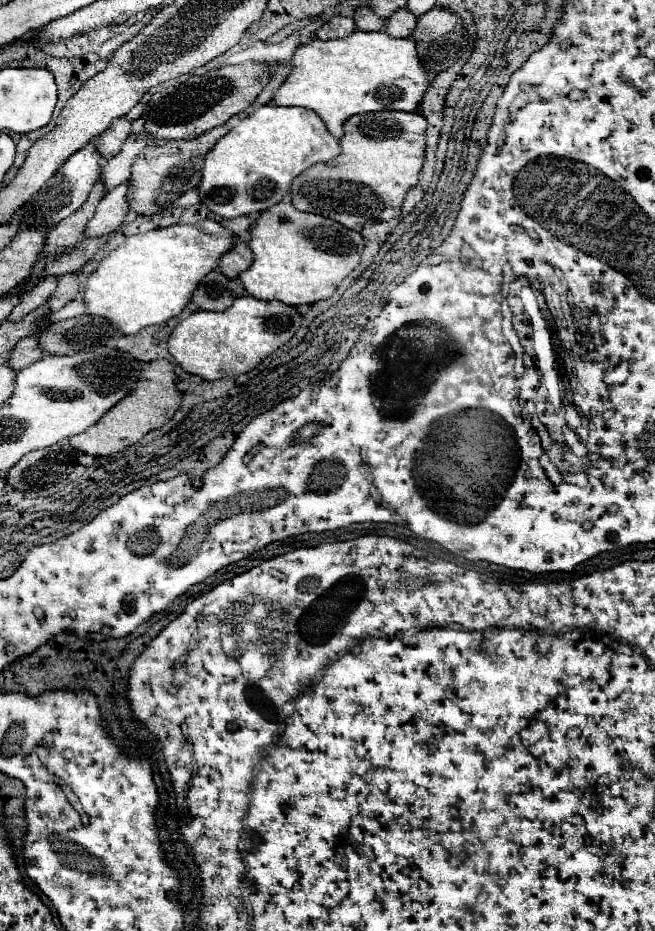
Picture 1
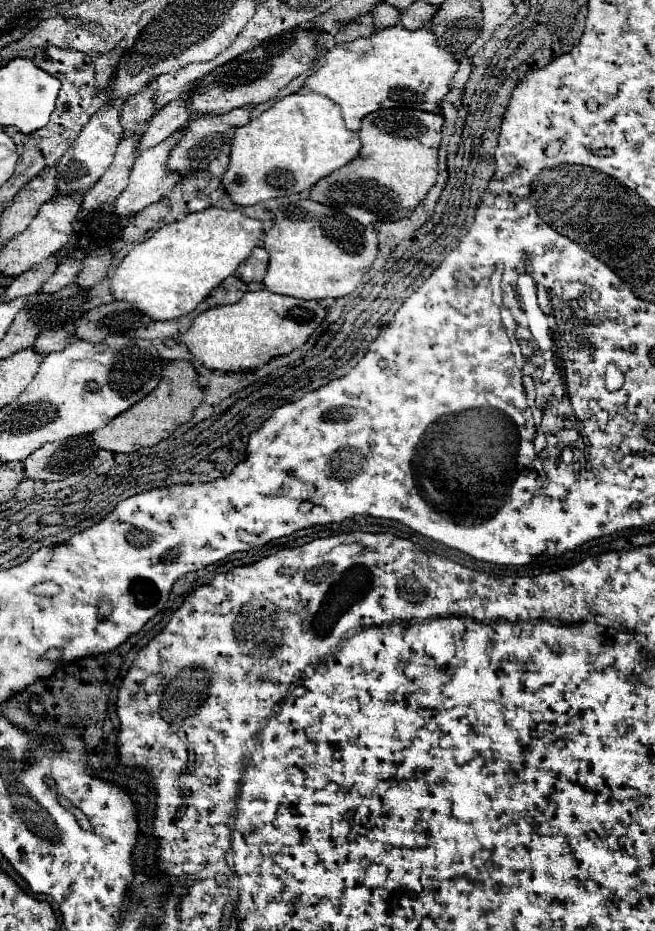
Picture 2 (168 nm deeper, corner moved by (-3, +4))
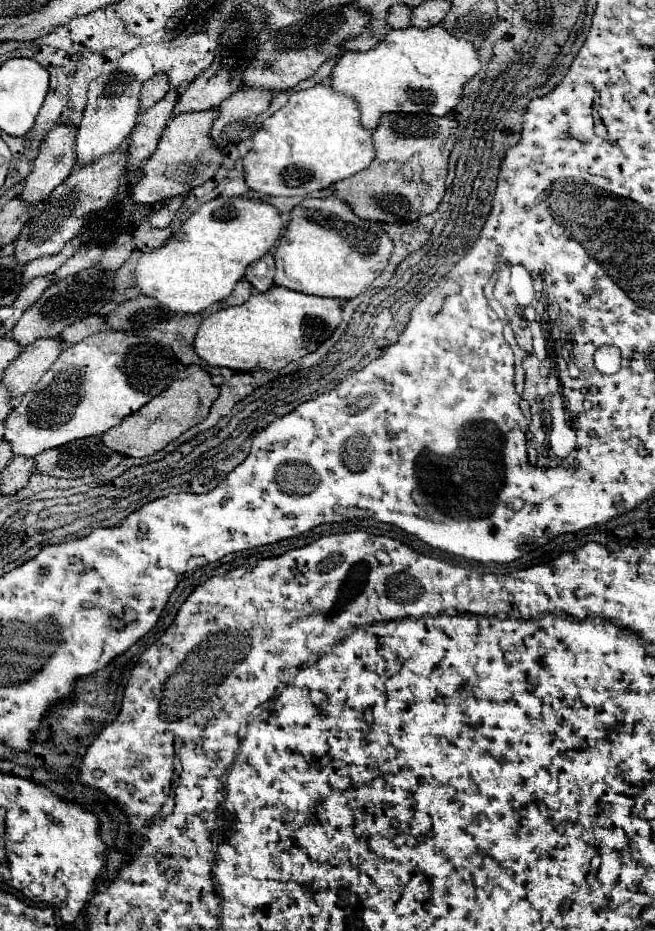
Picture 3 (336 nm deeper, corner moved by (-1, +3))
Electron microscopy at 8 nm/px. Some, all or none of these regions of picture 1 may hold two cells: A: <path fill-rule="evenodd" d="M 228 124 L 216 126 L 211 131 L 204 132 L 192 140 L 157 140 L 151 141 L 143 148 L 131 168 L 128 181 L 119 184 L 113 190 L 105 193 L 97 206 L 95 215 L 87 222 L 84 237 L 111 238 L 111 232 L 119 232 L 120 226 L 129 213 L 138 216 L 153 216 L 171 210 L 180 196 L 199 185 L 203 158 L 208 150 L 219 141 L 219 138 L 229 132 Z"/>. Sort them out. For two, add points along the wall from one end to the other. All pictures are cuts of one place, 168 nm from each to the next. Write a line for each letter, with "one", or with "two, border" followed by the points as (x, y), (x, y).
A: two, border (128, 181), (125, 201), (129, 212)

